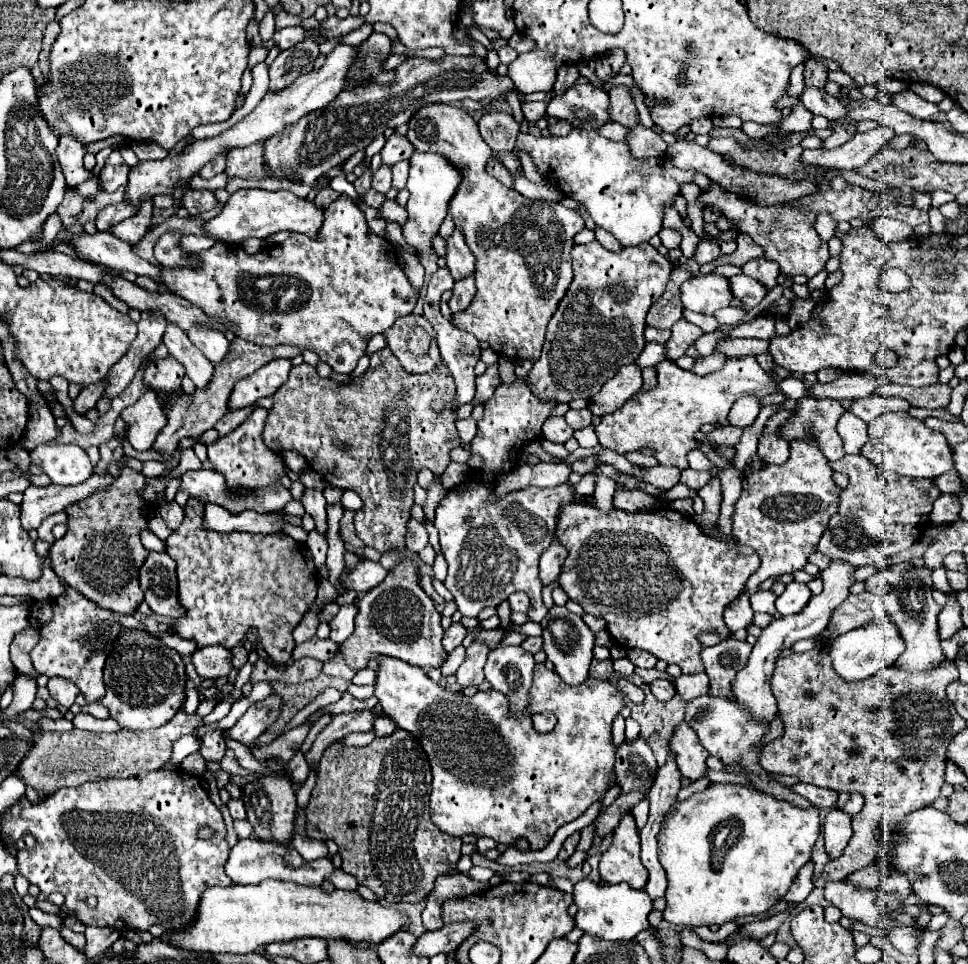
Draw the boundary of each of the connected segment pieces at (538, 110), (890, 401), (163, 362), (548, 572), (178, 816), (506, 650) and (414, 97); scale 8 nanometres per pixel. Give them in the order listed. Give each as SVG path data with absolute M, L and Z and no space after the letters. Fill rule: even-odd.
M524 102L522 112L528 122L538 122L546 116L546 102Z
M874 392L874 394L854 402L852 404L852 414L862 418L866 424L872 424L872 420L876 420L884 412L906 412L908 408L910 408L910 404L904 398L882 396L878 392Z
M174 356L154 358L144 370L144 384L156 392L170 392L180 386L186 370Z
M554 538L554 542L548 546L548 550L540 558L540 578L542 578L542 584L550 584L552 580L558 578L560 568L564 564L566 556L568 556L568 550L560 544L558 538Z
M154 770L142 778L108 778L76 788L60 788L38 804L30 804L22 798L2 816L2 840L6 846L12 846L26 832L36 838L36 846L18 850L18 872L46 896L52 892L64 894L66 908L86 926L148 930L152 924L160 924L164 932L174 932L188 928L188 924L196 920L196 906L200 904L200 892L204 892L204 888L234 884L224 874L230 846L226 844L222 814L212 800L208 800L202 780L184 770ZM202 826L214 830L212 838L202 840L198 836L198 828ZM88 896L98 900L94 908L86 904Z
M498 646L488 654L486 680L490 680L494 690L508 696L512 716L524 716L528 710L532 670L534 656L522 646Z
M412 56L394 68L396 76L386 84L364 84L352 90L342 90L328 106L302 116L296 124L288 124L280 136L264 142L264 160L272 170L282 168L288 176L300 174L302 184L314 184L330 168L348 160L354 152L382 134L386 128L408 124L410 116L426 104L458 102L464 98L480 102L482 98L500 98L514 88L508 76L488 72L478 56L442 56L438 60Z

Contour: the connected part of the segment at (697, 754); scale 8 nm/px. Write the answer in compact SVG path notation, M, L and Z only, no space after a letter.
M680 722L674 728L668 746L674 752L674 760L682 776L690 780L700 780L704 776L708 752L704 750L704 746L700 746L696 732L686 722Z

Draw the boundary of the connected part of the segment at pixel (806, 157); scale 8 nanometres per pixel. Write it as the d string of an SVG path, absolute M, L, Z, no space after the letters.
M878 126L868 132L856 134L852 140L838 148L816 148L816 150L804 150L800 156L800 162L824 166L824 168L846 168L854 170L864 166L872 156L876 156L882 146L892 140L896 134L888 126Z

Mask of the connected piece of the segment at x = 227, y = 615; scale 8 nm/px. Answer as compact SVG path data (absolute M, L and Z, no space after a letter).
M190 498L186 504L184 522L178 530L166 540L168 556L176 560L176 576L180 602L186 608L186 616L178 618L174 632L186 640L194 640L198 646L222 644L234 648L244 642L246 634L256 628L262 644L268 644L268 656L276 662L288 662L296 642L292 640L292 628L300 624L302 614L308 604L316 598L316 566L306 544L292 540L284 532L276 534L252 534L252 532L216 532L208 530L202 524L202 506L200 500Z

